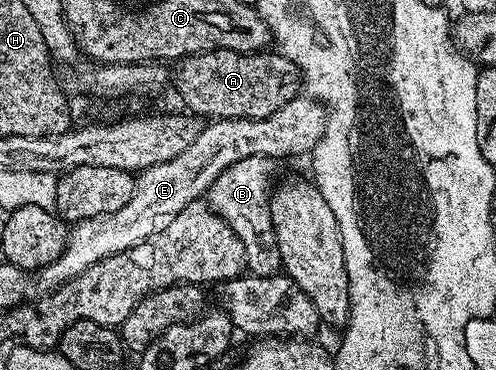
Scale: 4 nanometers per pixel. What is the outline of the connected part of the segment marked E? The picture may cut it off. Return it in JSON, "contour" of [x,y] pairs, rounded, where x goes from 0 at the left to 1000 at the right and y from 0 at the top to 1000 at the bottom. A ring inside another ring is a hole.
{"contour":[[[597,259],[583,270],[583,281],[550,303],[550,314],[526,324],[444,319],[419,327],[381,400],[351,422],[349,432],[310,443],[274,478],[272,516],[252,562],[236,562],[236,573],[149,603],[147,619],[135,635],[131,681],[115,703],[107,703],[107,714],[77,732],[75,751],[87,759],[89,786],[119,781],[188,714],[252,681],[300,649],[300,638],[317,638],[317,627],[341,616],[341,605],[357,595],[363,573],[381,551],[403,543],[429,486],[438,486],[446,465],[478,443],[478,432],[494,432],[494,422],[534,422],[569,432],[587,427],[593,416],[617,419],[633,408],[655,357],[657,332],[657,286],[625,259]]]}

